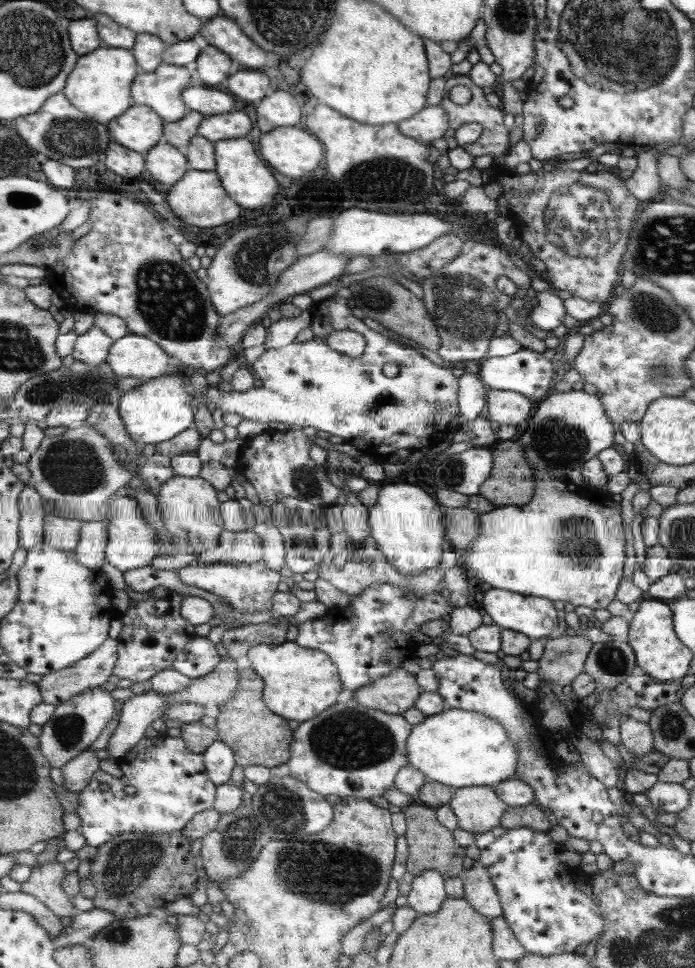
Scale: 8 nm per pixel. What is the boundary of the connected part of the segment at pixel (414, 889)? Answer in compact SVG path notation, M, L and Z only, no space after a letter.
M426 870L412 878L411 889L406 895L408 906L417 915L433 915L449 898L445 891L445 880L441 873Z

